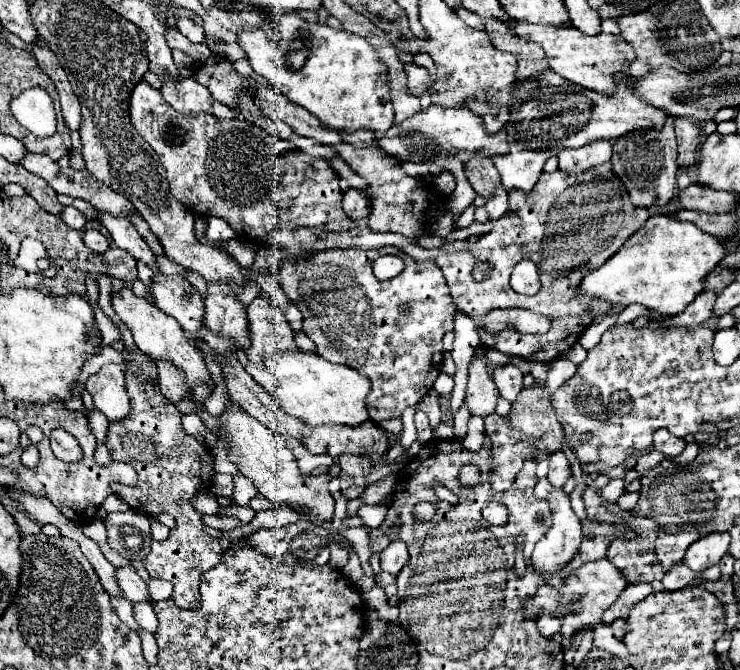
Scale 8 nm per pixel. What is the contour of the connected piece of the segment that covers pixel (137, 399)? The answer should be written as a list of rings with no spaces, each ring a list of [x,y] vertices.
[[[133,369],[125,371],[125,383],[131,391],[131,413],[121,419],[109,423],[107,433],[107,449],[113,461],[129,463],[139,477],[137,487],[125,485],[111,485],[111,491],[117,493],[121,499],[129,503],[131,509],[157,515],[169,513],[175,519],[175,529],[171,529],[169,537],[161,543],[151,543],[151,553],[143,559],[145,569],[155,579],[165,579],[173,583],[173,601],[181,609],[197,609],[199,607],[199,583],[201,575],[215,567],[221,557],[223,549],[219,539],[203,531],[203,515],[195,511],[191,499],[201,493],[209,491],[215,467],[213,467],[213,453],[209,447],[199,443],[195,437],[189,437],[181,425],[181,413],[177,411],[175,403],[169,401],[163,393],[159,383],[141,381],[135,377]]]

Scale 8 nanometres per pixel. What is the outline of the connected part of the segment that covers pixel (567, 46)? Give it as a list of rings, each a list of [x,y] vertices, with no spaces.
[[[515,21],[509,27],[515,35],[539,43],[545,51],[549,67],[559,73],[563,79],[599,91],[599,93],[615,93],[615,73],[627,71],[629,63],[633,61],[633,49],[631,45],[625,43],[619,35],[609,35],[609,33],[599,33],[599,35],[583,35],[573,25],[535,25],[527,21]]]

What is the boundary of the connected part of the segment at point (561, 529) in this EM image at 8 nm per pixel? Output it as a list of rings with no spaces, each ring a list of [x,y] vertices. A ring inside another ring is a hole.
[[[553,489],[547,501],[551,507],[553,525],[537,541],[531,555],[537,573],[555,573],[561,569],[575,555],[583,539],[581,521],[571,509],[569,495],[563,489]]]

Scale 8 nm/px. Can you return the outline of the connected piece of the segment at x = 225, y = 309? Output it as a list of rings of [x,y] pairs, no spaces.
[[[207,283],[205,293],[205,325],[213,331],[221,331],[227,337],[235,339],[235,349],[249,349],[251,335],[249,335],[249,319],[247,309],[243,303],[237,301],[237,293],[229,283]]]

